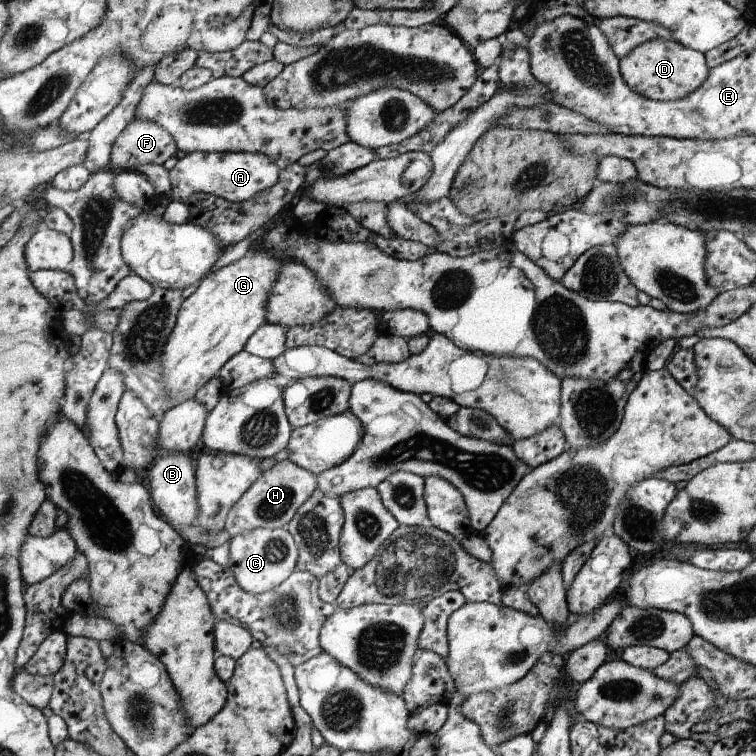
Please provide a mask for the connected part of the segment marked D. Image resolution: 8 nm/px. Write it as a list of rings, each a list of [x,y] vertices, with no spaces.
[[[657,38],[642,43],[631,54],[621,58],[622,74],[631,90],[653,100],[676,101],[687,96],[706,80],[709,73],[705,54],[684,47],[674,39]]]

